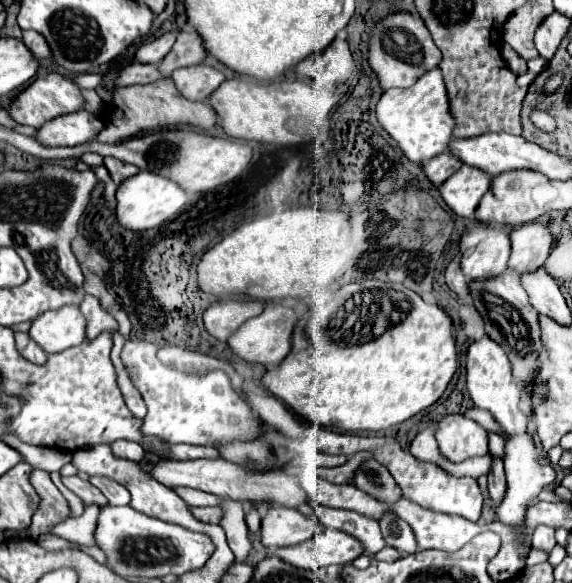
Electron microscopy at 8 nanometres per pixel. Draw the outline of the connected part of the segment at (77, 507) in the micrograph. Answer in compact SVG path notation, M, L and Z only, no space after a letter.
M54 472L54 474L50 474L50 478L52 478L52 482L56 484L56 488L58 488L58 490L64 494L64 498L68 500L68 504L72 511L71 516L78 517L82 515L84 511L82 500L80 500L80 498L76 498L76 496L74 496L74 494L72 494L72 492L70 492L70 490L68 490L64 484L62 484L62 480L60 480L60 474L58 474L58 472Z

